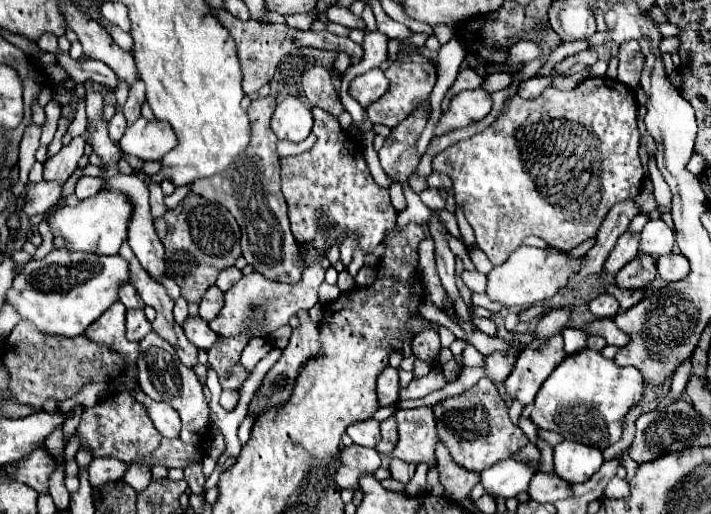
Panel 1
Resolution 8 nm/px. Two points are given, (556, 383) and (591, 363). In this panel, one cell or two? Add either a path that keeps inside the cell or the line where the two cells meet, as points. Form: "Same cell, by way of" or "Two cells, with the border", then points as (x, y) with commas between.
Same cell, by way of (586, 378)

